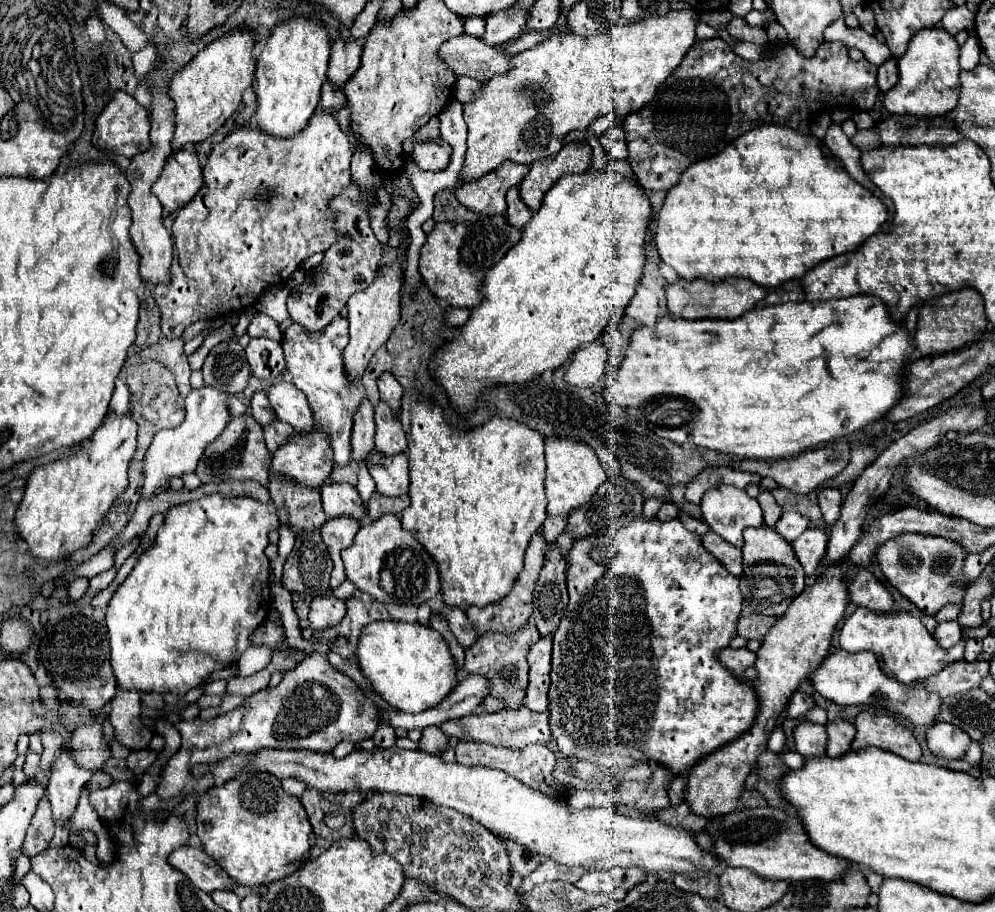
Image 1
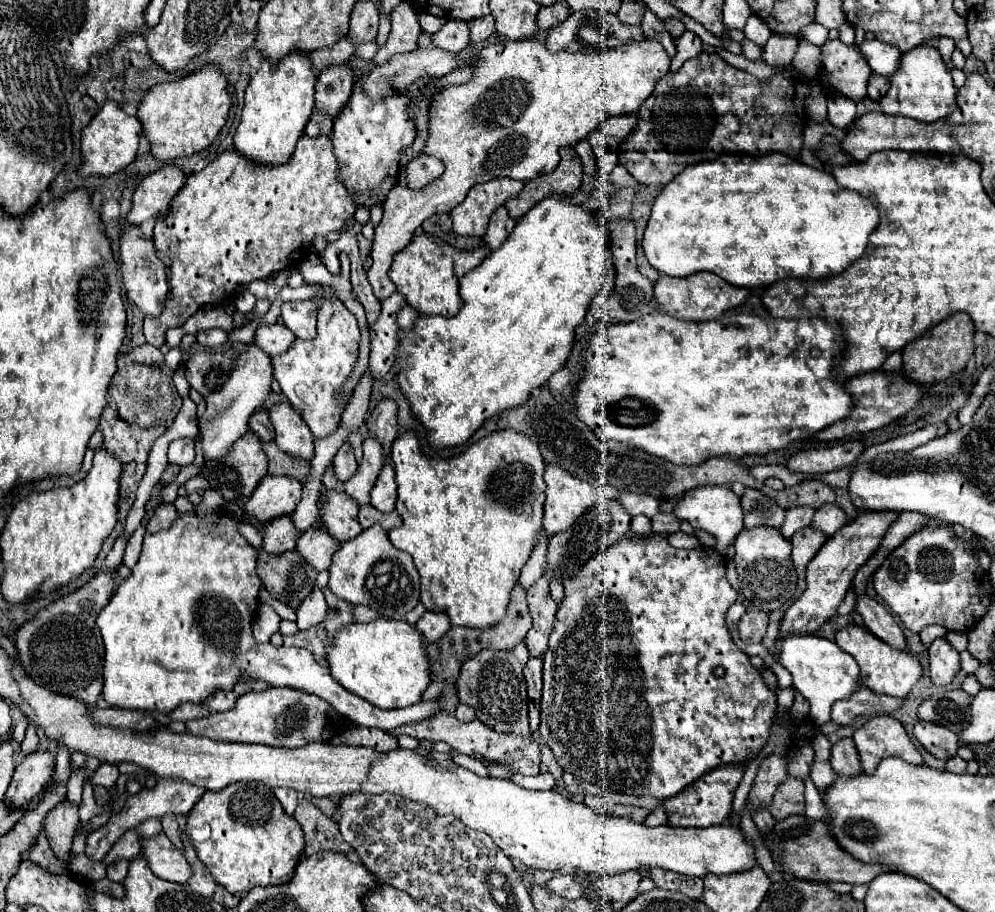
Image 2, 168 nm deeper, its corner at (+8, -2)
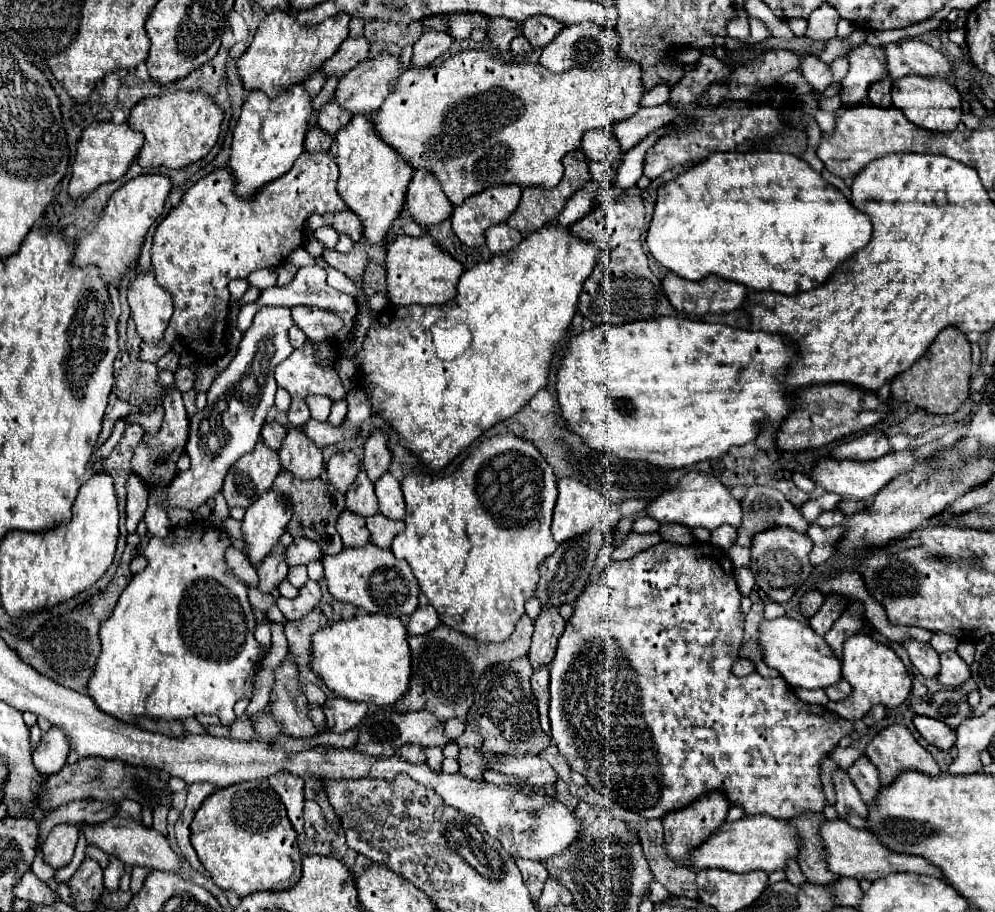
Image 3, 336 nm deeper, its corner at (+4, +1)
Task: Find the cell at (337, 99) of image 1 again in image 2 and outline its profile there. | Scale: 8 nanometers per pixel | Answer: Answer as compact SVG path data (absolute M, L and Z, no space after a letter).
M315 111L305 127L305 135L307 137L319 137L319 135L329 135L331 133L331 127L333 127L333 121L331 117Z

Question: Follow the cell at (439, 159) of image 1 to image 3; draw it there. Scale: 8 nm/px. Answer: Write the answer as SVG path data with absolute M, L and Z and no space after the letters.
M419 168L415 170L411 184L407 188L407 210L413 220L423 228L437 224L451 216L451 204L441 188L441 182L433 172Z

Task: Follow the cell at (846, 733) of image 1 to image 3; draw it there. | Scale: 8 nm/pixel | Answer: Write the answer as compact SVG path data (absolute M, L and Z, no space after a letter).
M861 756L853 762L853 766L847 770L849 778L853 780L855 788L859 790L861 798L865 804L873 804L879 788L881 788L881 782L879 782L879 776L877 776L877 768L871 764L871 760L867 756Z

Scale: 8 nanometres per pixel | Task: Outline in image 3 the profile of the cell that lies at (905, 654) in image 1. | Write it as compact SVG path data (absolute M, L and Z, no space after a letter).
M867 634L849 636L843 644L843 678L853 686L853 696L849 700L835 704L835 714L845 720L857 720L869 712L873 704L883 704L887 708L897 708L907 700L911 692L911 678L907 674L901 658L885 644L873 640Z

